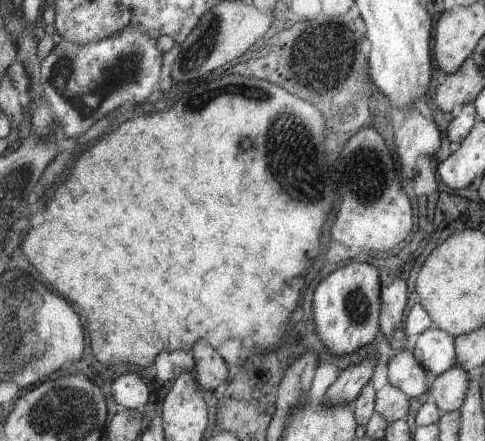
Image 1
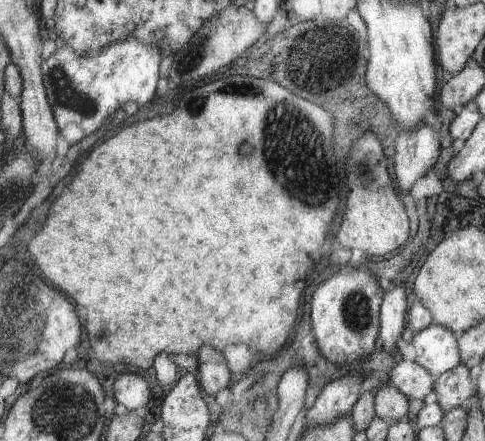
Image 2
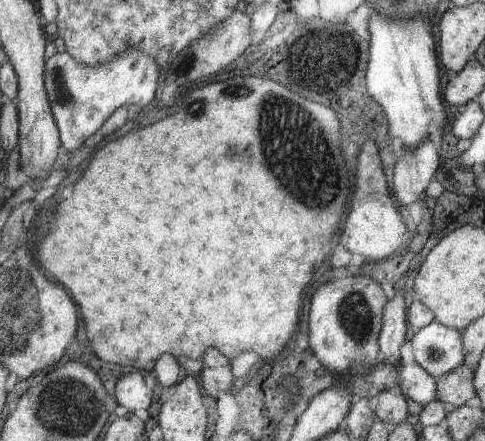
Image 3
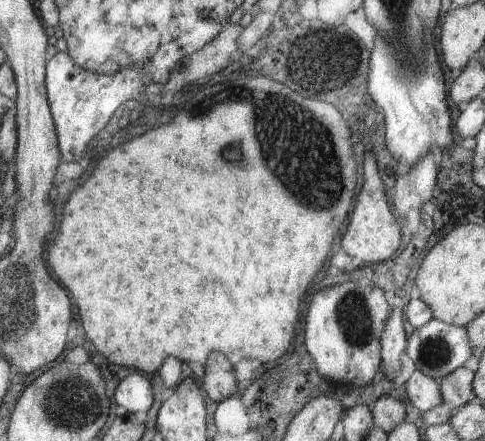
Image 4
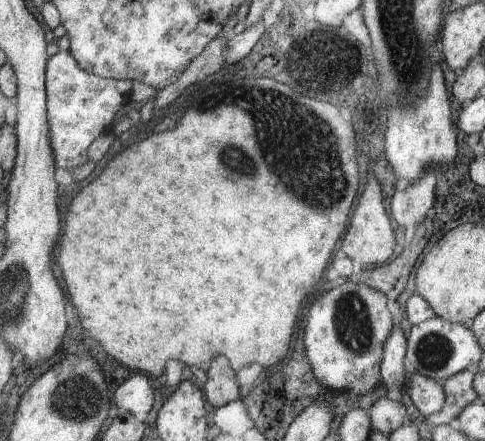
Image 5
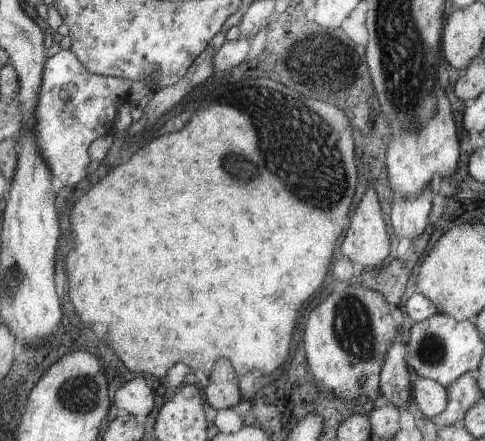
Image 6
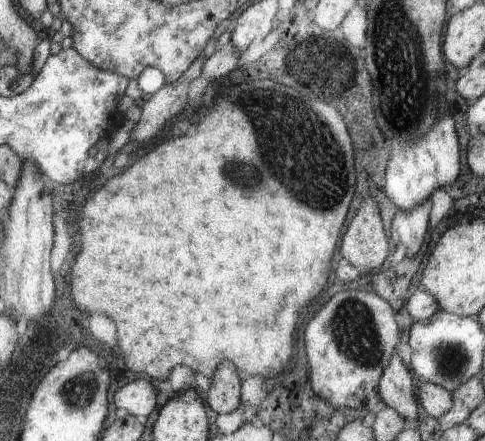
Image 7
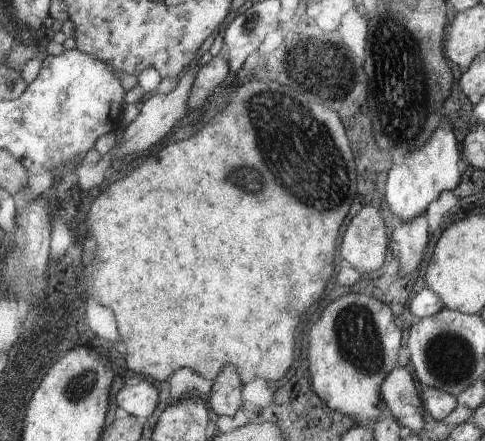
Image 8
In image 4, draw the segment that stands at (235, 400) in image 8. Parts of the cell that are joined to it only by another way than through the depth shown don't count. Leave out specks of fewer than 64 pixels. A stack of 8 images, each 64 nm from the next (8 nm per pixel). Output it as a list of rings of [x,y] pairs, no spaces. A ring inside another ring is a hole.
[[[213,352],[207,366],[207,374],[203,378],[203,390],[207,390],[209,398],[213,402],[221,402],[237,392],[237,380],[235,380],[235,364],[229,360],[227,354]]]

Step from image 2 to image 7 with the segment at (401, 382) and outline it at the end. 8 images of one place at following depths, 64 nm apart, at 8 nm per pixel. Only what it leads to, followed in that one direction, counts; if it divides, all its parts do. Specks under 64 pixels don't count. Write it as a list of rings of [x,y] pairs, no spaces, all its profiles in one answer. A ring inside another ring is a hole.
[[[421,380],[419,384],[419,402],[423,410],[429,414],[429,418],[435,418],[435,420],[449,414],[451,408],[455,406],[455,398],[451,390],[425,380]]]

